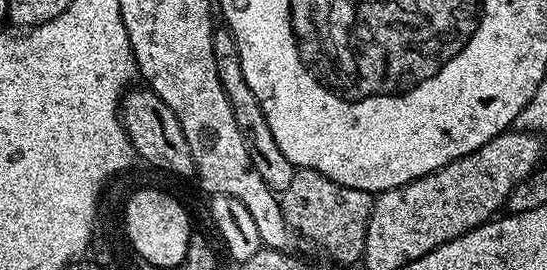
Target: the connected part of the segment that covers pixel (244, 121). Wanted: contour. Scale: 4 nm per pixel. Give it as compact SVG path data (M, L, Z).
M217 28L213 31L213 55L217 61L219 80L225 89L227 100L231 104L231 112L235 116L235 124L239 124L239 132L249 149L251 164L259 176L274 192L284 192L291 184L295 168L279 152L279 144L275 144L275 136L271 136L271 128L267 128L267 116L263 116L263 108L259 100L255 100L255 92L247 84L247 76L243 76L243 64L239 60L239 48L233 39L233 33L227 28Z

